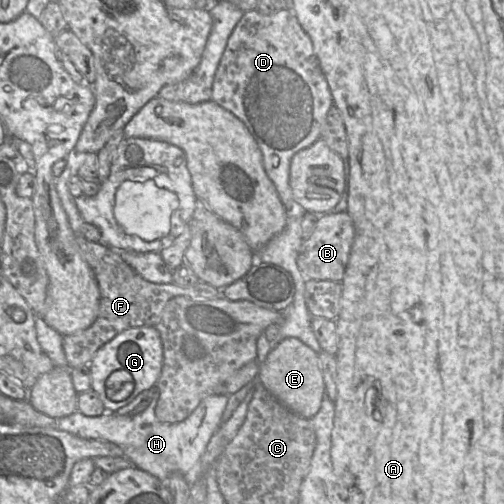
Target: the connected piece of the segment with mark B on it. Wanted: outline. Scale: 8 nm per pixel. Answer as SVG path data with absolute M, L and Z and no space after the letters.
M347 211L329 212L318 217L313 232L303 240L297 257L297 266L305 280L341 282L349 261L354 237L354 223Z

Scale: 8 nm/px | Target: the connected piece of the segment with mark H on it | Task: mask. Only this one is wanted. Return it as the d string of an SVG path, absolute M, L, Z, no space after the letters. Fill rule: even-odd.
M155 388L141 392L130 403L119 408L115 413L104 413L96 417L88 417L78 410L74 413L57 419L57 429L68 432L74 436L83 439L92 440L107 440L123 449L124 457L126 457L134 467L141 469L152 476L156 477L162 483L173 473L180 473L189 486L193 485L202 477L201 459L204 454L207 444L213 434L219 429L222 424L222 415L226 408L229 395L212 395L204 398L189 417L179 423L165 424L156 418L155 407L159 398L159 392ZM144 398L150 401L149 405L139 414L130 414Z

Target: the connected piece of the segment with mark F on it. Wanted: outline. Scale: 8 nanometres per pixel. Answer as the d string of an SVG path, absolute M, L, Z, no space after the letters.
M77 235L77 243L84 259L95 274L100 290L100 305L97 319L89 328L77 334L63 336L63 350L69 370L89 365L99 348L124 330L155 326L160 320L165 305L173 297L215 299L221 296L221 290L202 281L190 287L181 287L174 283L155 284L146 281L109 246L101 242L88 241L80 235Z

